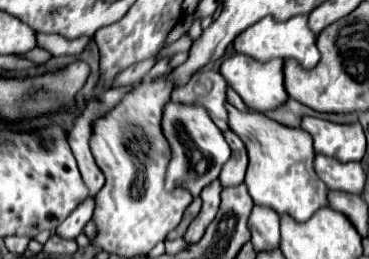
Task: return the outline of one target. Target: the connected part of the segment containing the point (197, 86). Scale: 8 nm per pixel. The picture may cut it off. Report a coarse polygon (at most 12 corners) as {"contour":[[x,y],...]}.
{"contour":[[215,70],[195,72],[171,100],[205,106],[227,130],[227,82]]}

